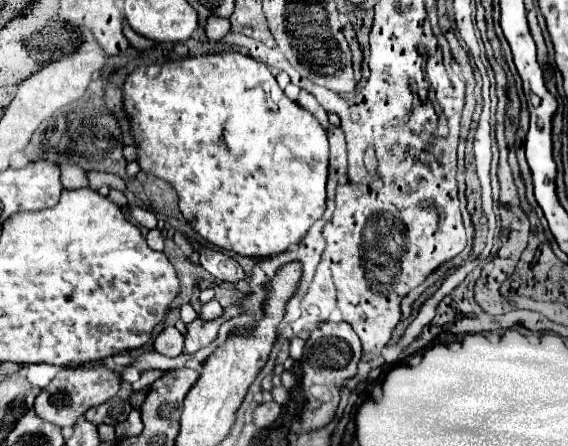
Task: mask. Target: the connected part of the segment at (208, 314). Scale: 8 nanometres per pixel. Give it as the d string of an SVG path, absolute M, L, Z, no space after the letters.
M210 300L208 304L202 306L200 318L204 318L204 320L214 320L214 318L218 318L218 316L222 316L222 306L220 306L218 300Z

